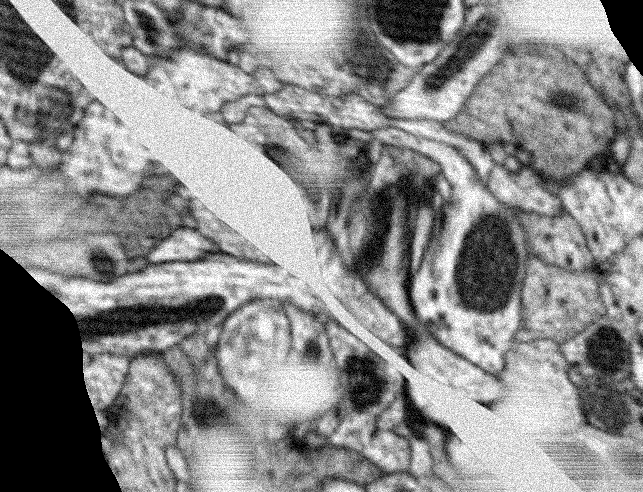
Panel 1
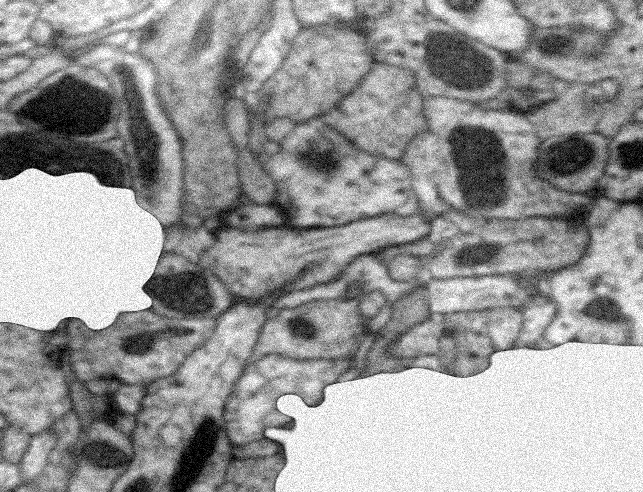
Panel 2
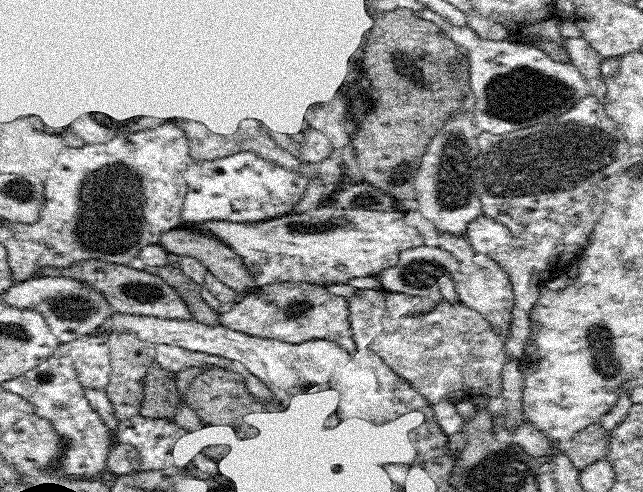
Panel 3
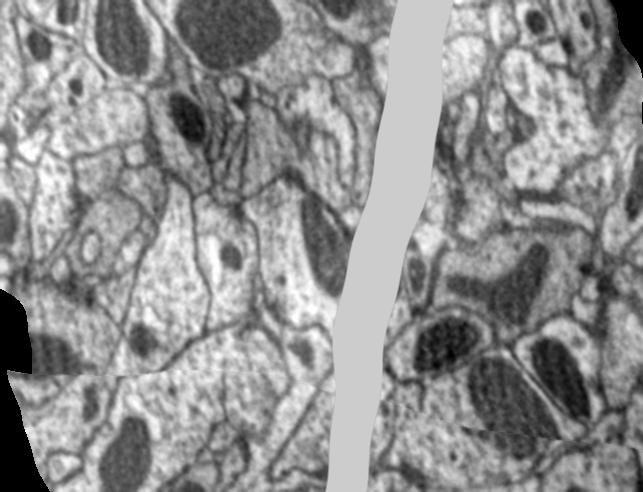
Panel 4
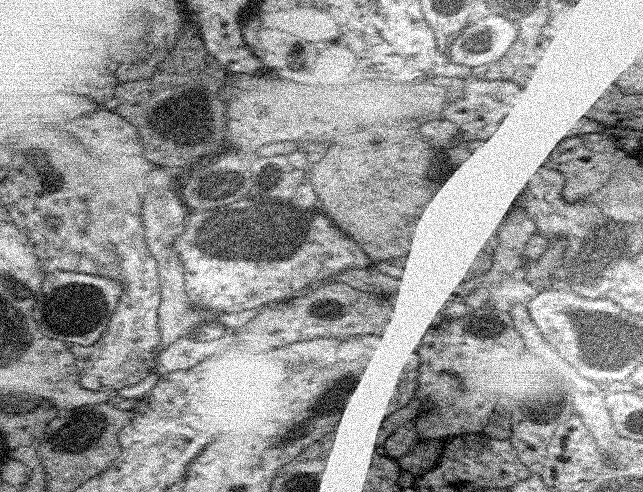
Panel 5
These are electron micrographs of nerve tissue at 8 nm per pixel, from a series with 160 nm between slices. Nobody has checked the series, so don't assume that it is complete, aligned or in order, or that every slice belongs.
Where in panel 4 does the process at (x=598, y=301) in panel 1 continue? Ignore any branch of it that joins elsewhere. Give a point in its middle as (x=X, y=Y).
(x=363, y=106)

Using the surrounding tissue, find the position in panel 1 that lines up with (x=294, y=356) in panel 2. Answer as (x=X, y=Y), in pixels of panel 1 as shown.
(x=288, y=354)

